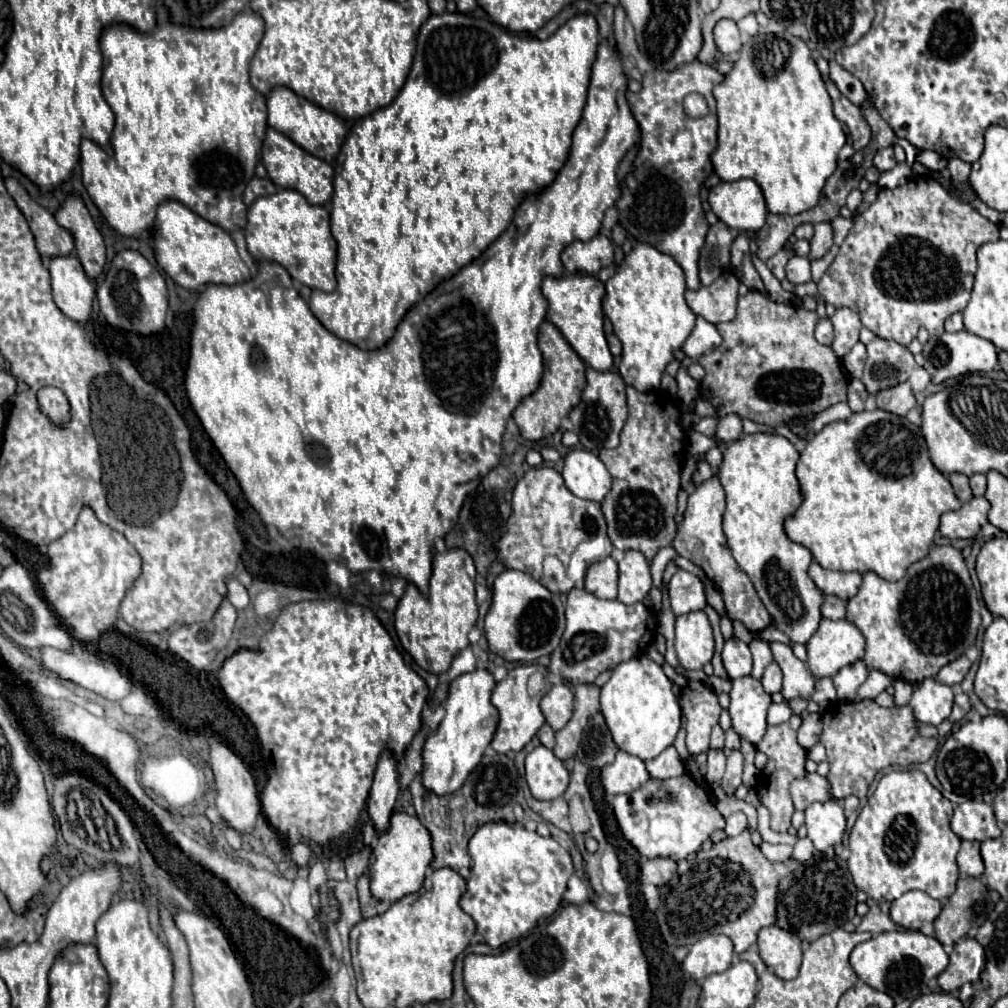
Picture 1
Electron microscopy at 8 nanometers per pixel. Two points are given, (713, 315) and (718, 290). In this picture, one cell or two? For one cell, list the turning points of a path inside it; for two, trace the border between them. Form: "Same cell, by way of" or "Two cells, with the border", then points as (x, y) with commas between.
Same cell, by way of (718, 311)

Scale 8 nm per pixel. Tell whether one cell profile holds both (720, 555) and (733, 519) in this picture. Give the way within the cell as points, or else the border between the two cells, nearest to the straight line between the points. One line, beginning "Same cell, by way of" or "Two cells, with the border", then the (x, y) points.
Two cells, with the border (714, 476), (717, 476), (726, 497), (726, 511), (723, 515), (722, 528), (727, 538), (727, 545), (739, 567), (751, 578), (759, 594)

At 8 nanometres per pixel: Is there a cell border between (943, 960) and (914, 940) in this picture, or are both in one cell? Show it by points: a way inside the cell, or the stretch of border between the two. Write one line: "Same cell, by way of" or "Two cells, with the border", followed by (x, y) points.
Same cell, by way of (927, 955)

